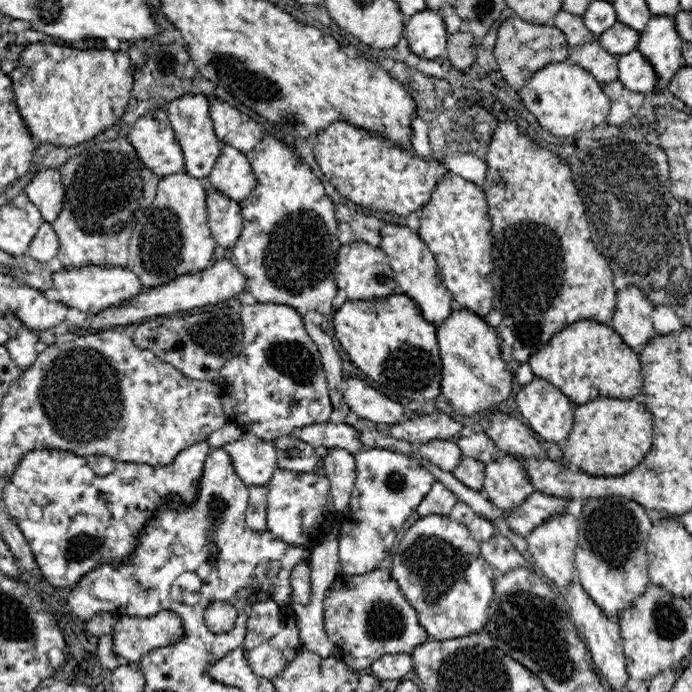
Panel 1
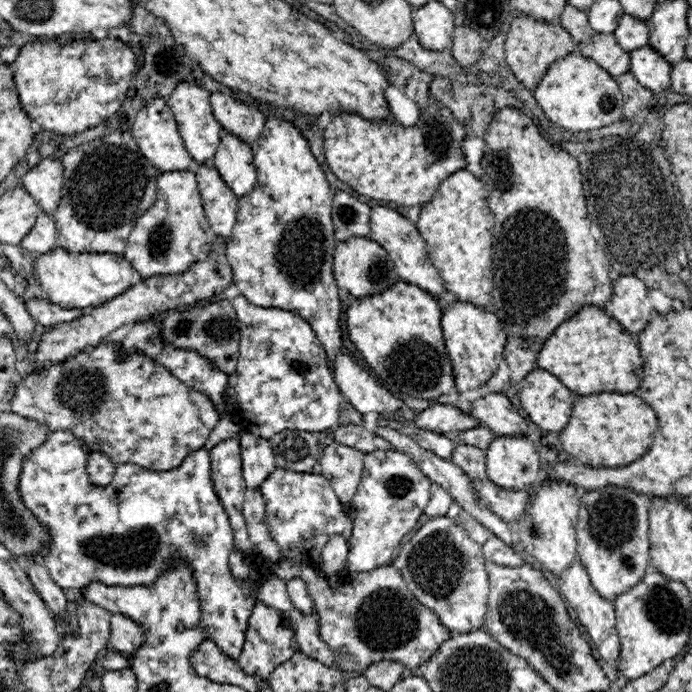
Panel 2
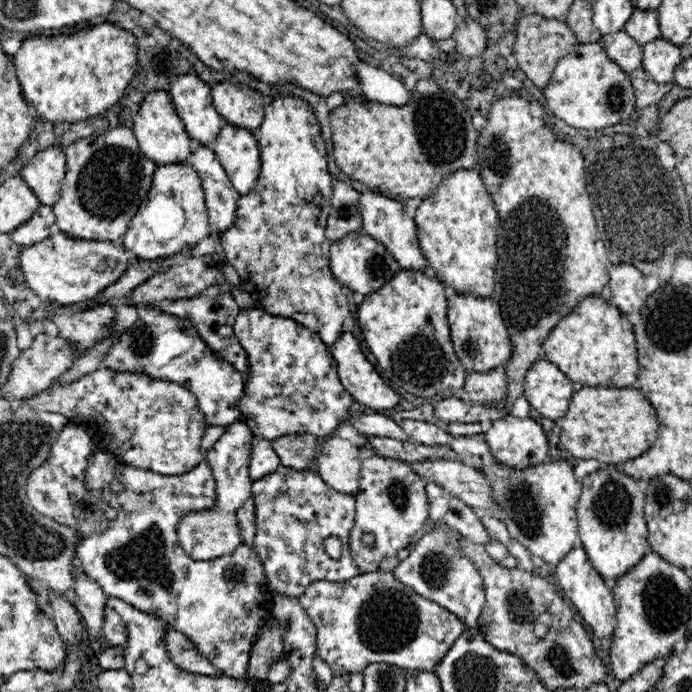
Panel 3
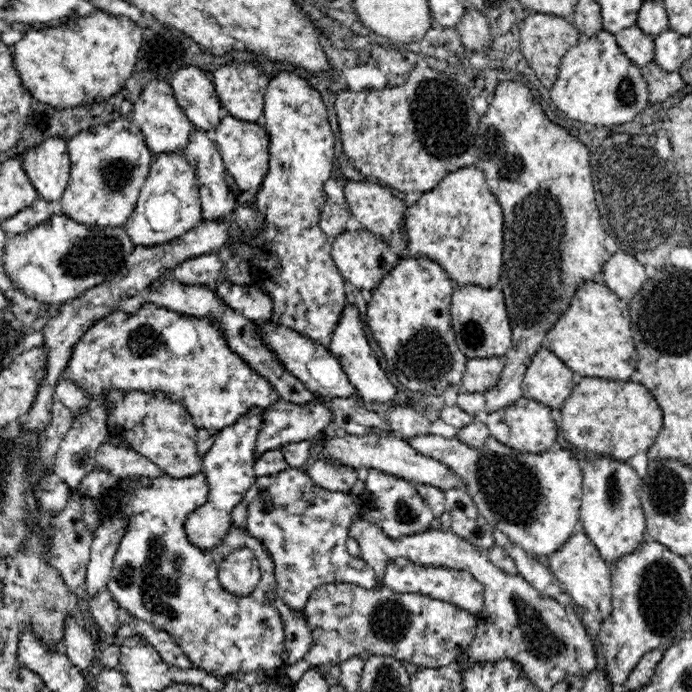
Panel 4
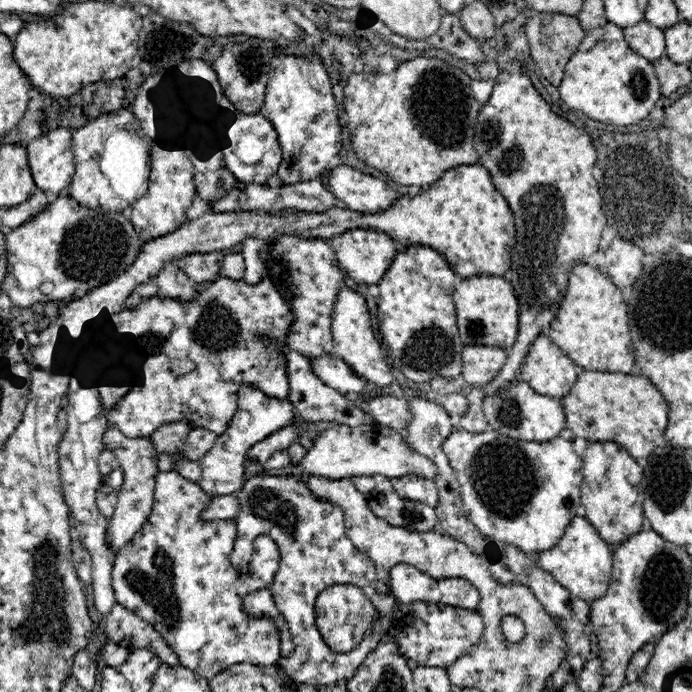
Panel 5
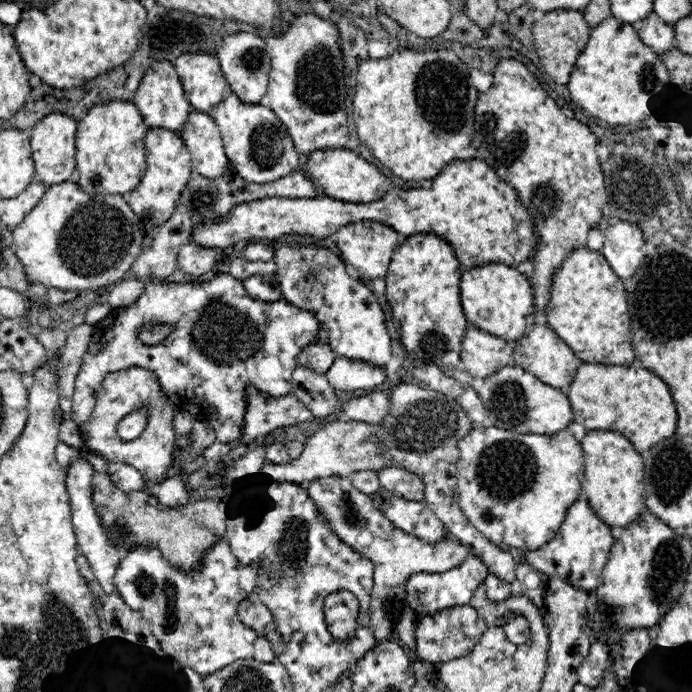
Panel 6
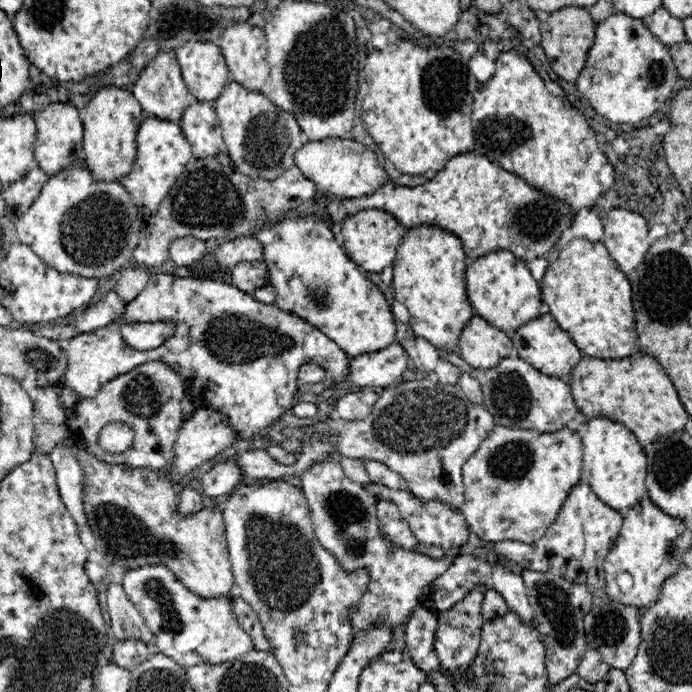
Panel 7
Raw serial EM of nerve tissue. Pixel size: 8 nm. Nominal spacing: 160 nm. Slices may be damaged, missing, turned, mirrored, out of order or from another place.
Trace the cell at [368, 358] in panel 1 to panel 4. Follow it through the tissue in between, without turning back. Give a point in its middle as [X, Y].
[410, 312]

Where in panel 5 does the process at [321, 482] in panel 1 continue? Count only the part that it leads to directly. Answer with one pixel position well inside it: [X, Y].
[315, 553]

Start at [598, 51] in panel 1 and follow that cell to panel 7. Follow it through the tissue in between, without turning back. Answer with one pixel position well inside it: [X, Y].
[670, 31]

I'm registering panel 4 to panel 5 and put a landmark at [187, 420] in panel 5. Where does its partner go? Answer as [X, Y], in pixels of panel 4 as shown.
[187, 420]

